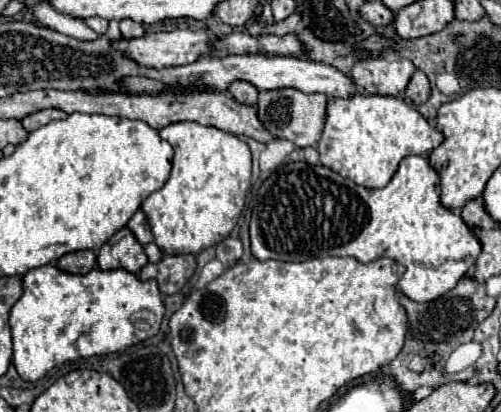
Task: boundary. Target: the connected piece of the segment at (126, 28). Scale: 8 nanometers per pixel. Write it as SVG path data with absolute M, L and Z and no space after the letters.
M123 20L123 22L121 22L121 34L123 34L125 38L137 38L137 36L143 36L145 30L143 30L143 26L141 26L139 22Z

